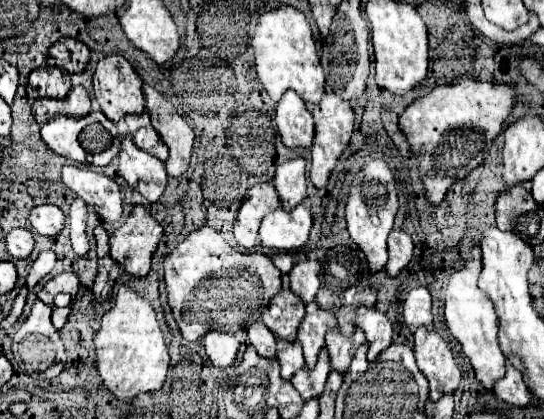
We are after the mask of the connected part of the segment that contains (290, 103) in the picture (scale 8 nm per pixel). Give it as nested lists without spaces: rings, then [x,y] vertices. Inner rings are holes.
[[[289,90],[279,100],[275,122],[279,136],[287,148],[309,148],[313,144],[313,116],[293,90]]]

